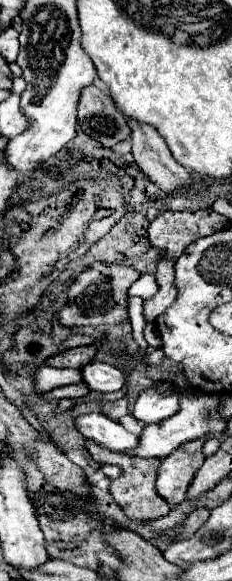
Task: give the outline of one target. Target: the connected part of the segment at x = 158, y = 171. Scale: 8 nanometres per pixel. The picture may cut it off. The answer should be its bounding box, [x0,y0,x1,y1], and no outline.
[129,120,191,192]

